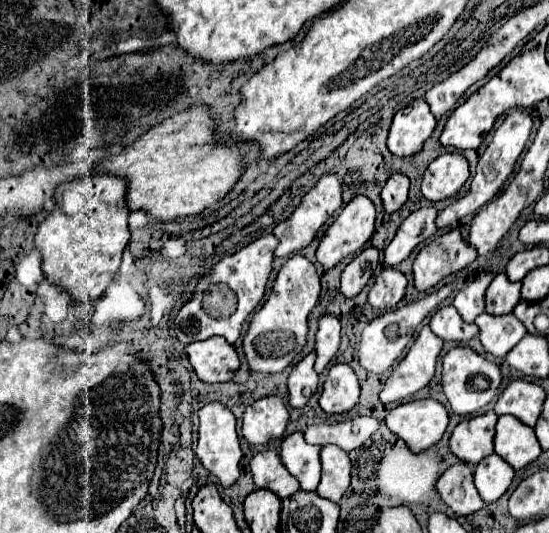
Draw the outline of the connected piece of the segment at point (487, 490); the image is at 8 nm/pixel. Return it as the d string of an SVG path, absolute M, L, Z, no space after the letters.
M496 454L486 456L474 468L474 484L484 502L496 502L512 484L514 470Z

